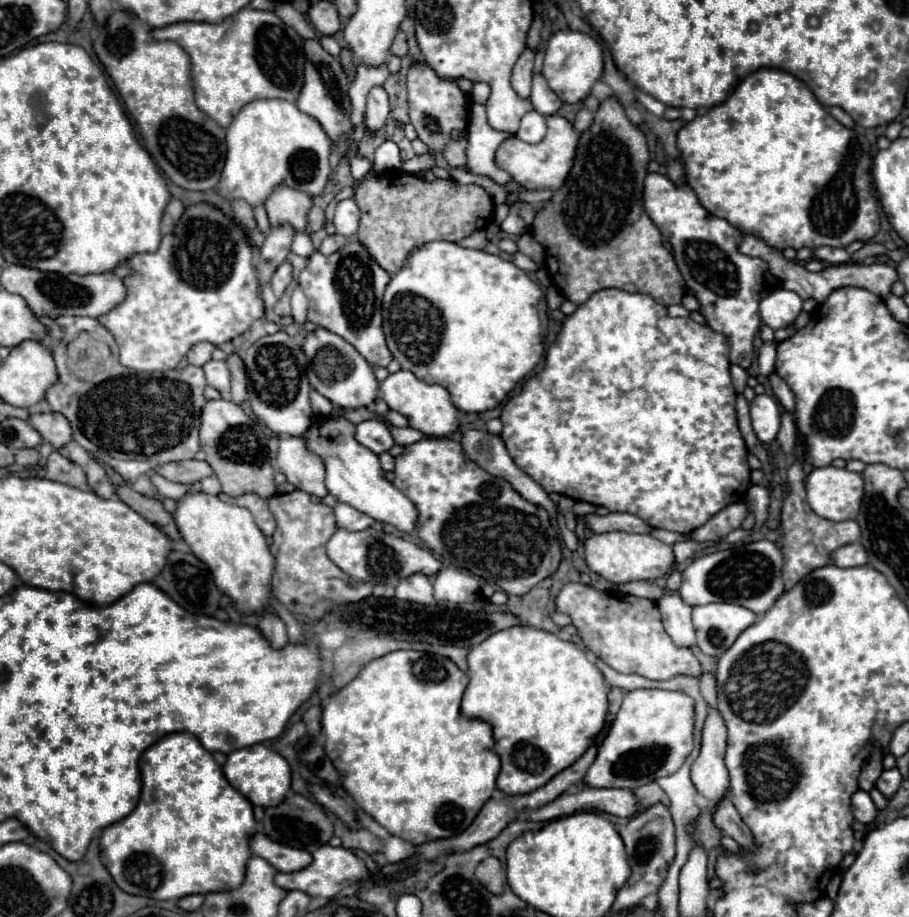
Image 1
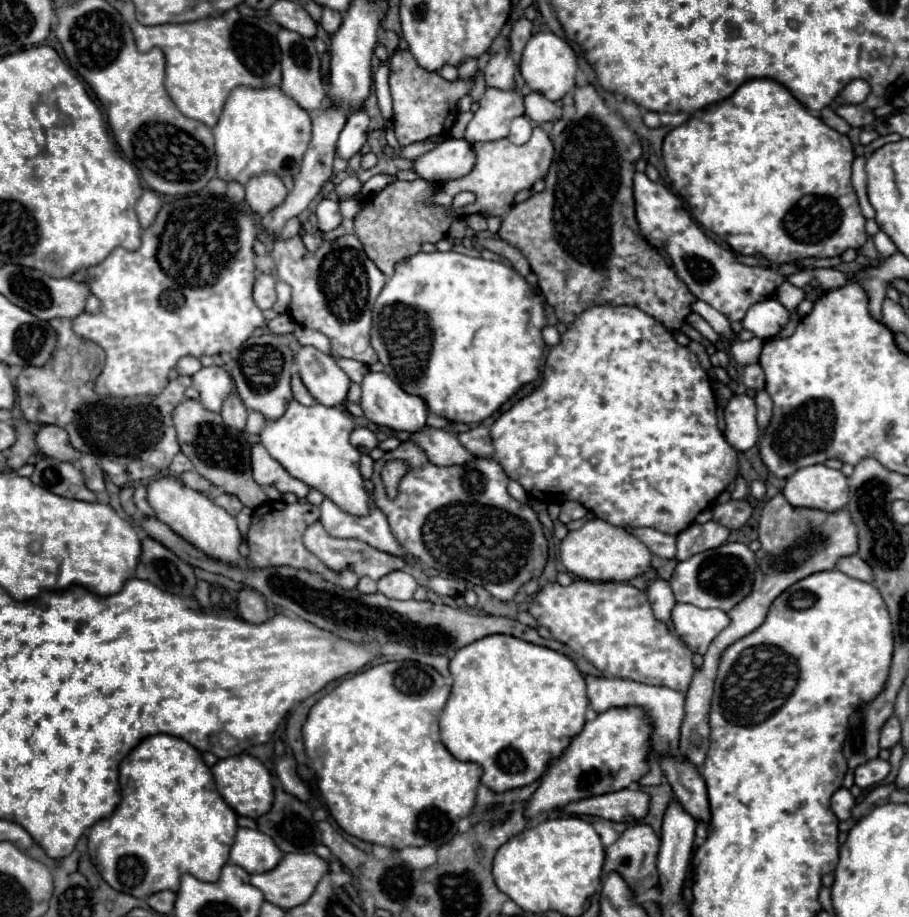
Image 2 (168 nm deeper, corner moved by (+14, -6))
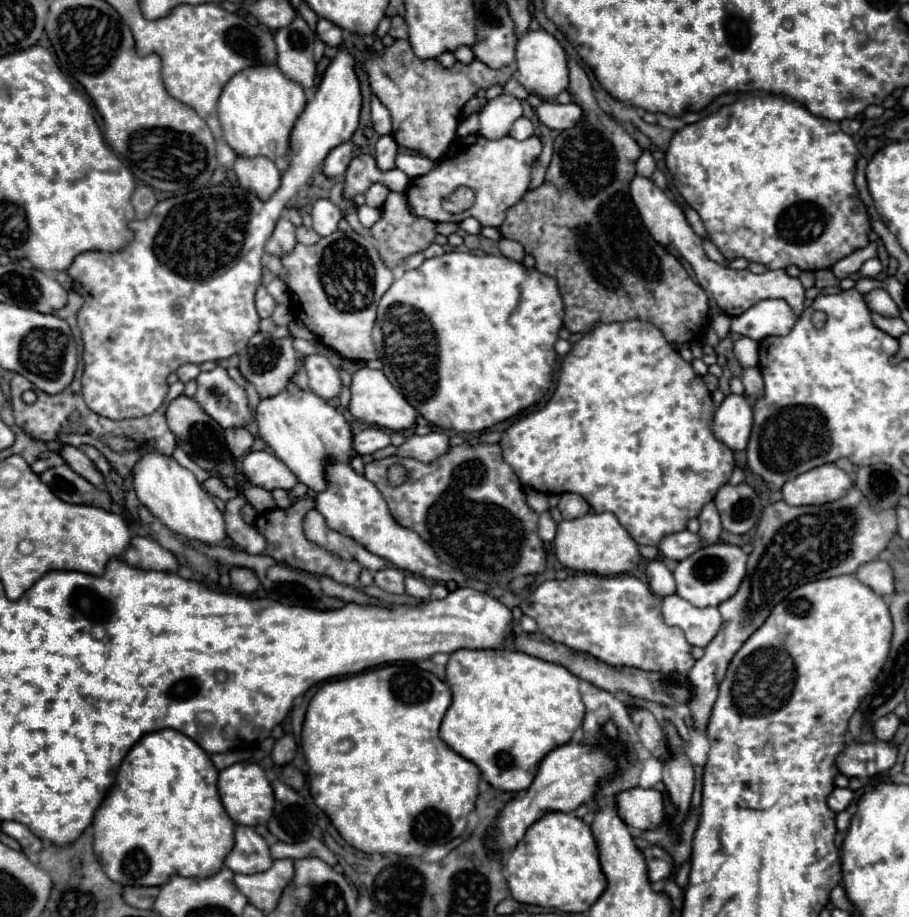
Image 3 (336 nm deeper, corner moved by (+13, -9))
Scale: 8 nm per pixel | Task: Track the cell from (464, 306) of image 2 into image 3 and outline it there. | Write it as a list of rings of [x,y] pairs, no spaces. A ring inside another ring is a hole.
[[[453,251],[453,253],[445,253],[441,257],[425,259],[421,267],[405,271],[399,279],[395,279],[395,283],[387,289],[387,293],[379,301],[377,321],[375,321],[375,329],[373,329],[373,341],[377,345],[377,353],[379,353],[379,359],[383,363],[383,373],[387,375],[391,385],[429,423],[443,427],[443,429],[449,429],[449,431],[459,431],[459,433],[473,433],[473,431],[481,433],[481,431],[517,415],[519,411],[523,411],[523,409],[527,409],[533,403],[543,399],[543,395],[547,393],[547,389],[551,385],[551,377],[553,377],[553,363],[555,363],[553,345],[559,339],[557,333],[559,333],[561,325],[563,325],[563,301],[561,301],[561,295],[557,291],[557,283],[553,277],[547,277],[547,275],[539,273],[537,269],[527,269],[521,263],[509,261],[507,257],[501,257],[501,255]]]

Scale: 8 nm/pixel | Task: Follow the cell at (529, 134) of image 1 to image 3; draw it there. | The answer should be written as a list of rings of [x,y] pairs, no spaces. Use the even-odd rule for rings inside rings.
[[[519,117],[513,127],[511,127],[511,137],[517,139],[517,141],[523,141],[523,139],[529,139],[531,135],[535,133],[535,125],[531,119],[527,117]]]

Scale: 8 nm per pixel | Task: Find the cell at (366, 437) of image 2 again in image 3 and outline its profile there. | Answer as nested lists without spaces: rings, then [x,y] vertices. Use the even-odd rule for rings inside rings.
[[[363,429],[361,433],[357,433],[353,437],[353,449],[363,457],[363,455],[371,455],[375,453],[377,449],[383,449],[387,447],[391,441],[389,441],[389,435],[379,431],[379,429]]]

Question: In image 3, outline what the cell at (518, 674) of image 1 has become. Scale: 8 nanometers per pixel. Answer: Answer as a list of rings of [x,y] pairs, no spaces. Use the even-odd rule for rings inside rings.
[[[459,649],[455,651],[451,657],[449,657],[449,663],[447,663],[447,685],[451,687],[451,693],[453,693],[453,703],[451,707],[447,709],[445,717],[443,717],[443,723],[441,723],[441,731],[439,731],[439,737],[455,751],[459,753],[461,757],[465,757],[467,761],[475,763],[481,771],[481,777],[483,781],[487,781],[491,787],[499,789],[499,791],[525,791],[529,789],[535,773],[537,773],[537,767],[539,767],[539,761],[555,747],[559,745],[565,745],[567,741],[571,741],[575,729],[581,727],[583,723],[583,717],[585,717],[585,705],[583,705],[583,699],[581,699],[581,691],[579,691],[579,679],[563,665],[557,665],[557,663],[549,663],[549,661],[543,661],[543,659],[537,659],[533,655],[527,655],[527,653],[519,653],[519,651],[507,651],[507,649]]]

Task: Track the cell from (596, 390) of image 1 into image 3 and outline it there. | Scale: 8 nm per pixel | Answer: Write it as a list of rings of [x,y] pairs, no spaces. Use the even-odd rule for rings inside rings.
[[[639,319],[623,321],[623,323],[595,323],[591,331],[587,331],[577,343],[573,343],[573,349],[563,357],[561,369],[559,369],[559,379],[557,379],[557,389],[547,401],[545,407],[517,419],[509,429],[503,431],[501,435],[501,449],[503,449],[503,459],[505,463],[513,469],[517,475],[519,483],[523,487],[531,487],[543,495],[563,495],[563,493],[577,493],[581,495],[595,513],[605,513],[611,511],[619,523],[625,527],[625,531],[639,543],[639,545],[657,545],[657,541],[665,535],[679,533],[687,529],[689,519],[697,517],[701,509],[717,495],[719,487],[729,483],[731,471],[735,469],[735,459],[733,451],[715,439],[711,425],[715,417],[715,407],[711,401],[711,391],[707,389],[703,377],[699,377],[691,363],[685,361],[663,337],[663,333],[653,325],[645,323]]]

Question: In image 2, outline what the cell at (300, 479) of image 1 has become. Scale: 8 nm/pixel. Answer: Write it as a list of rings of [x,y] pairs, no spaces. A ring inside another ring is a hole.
[[[262,444],[252,446],[252,474],[260,486],[276,486],[282,494],[292,492],[298,498],[308,496],[308,486],[302,480],[292,478]]]

